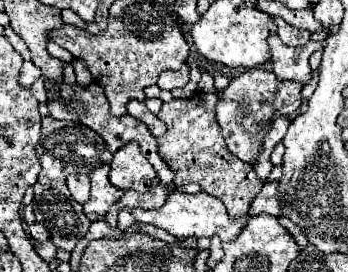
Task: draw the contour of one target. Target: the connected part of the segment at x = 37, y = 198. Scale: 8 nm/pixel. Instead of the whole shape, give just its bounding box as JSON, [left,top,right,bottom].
[34,116,112,252]

